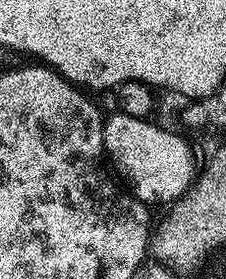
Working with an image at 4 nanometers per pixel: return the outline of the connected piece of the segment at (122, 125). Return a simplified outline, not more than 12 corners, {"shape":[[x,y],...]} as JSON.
{"shape":[[105,118],[111,166],[142,203],[175,202],[196,177],[180,136]]}

